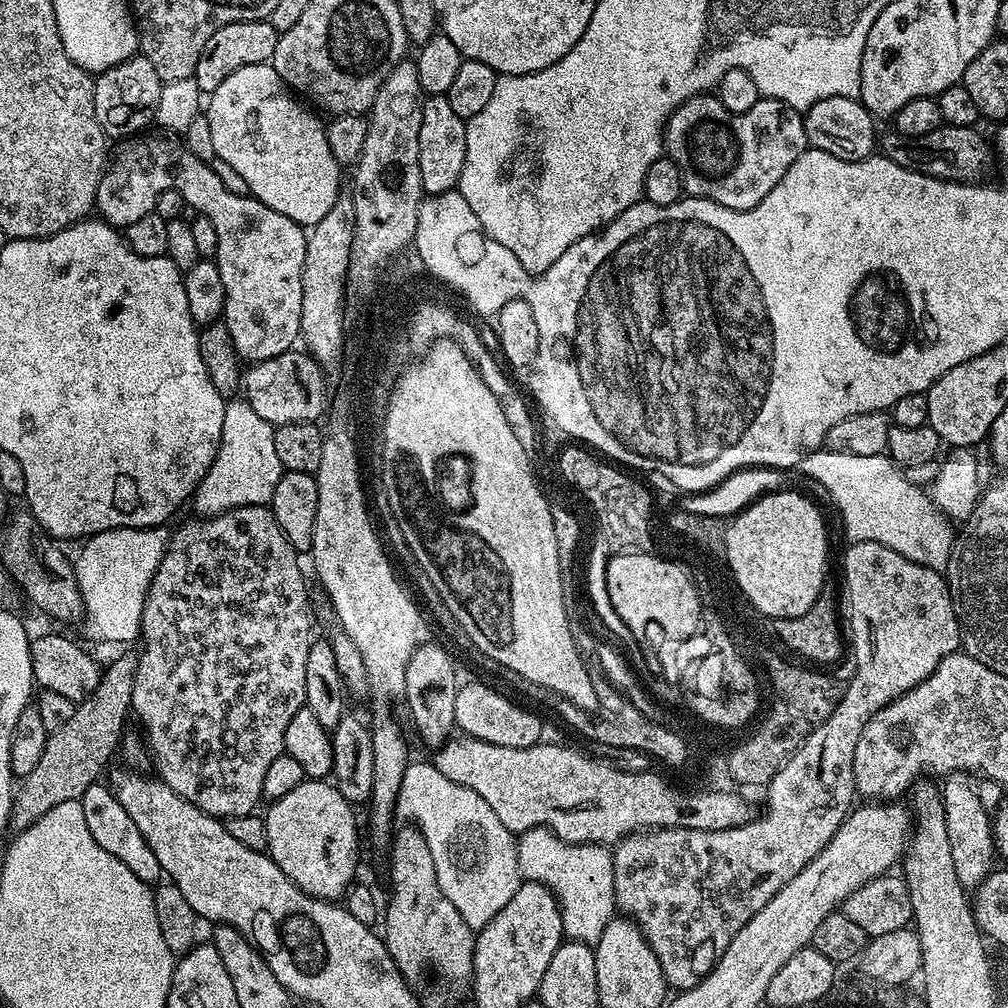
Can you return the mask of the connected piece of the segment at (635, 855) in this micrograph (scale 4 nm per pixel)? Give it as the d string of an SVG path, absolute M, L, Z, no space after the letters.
M878 542L849 543L846 548L848 548L844 552L844 588L848 591L846 628L847 631L848 628L852 631L850 652L856 655L856 669L853 670L852 677L849 680L847 678L844 696L838 702L834 712L809 731L806 739L800 744L800 748L780 767L778 774L774 774L772 781L767 784L768 812L762 813L761 816L759 813L748 824L743 824L737 828L727 828L726 830L658 828L643 832L631 832L630 835L624 837L611 849L612 861L614 862L616 907L629 920L636 921L636 925L646 938L650 950L654 950L654 954L662 966L662 974L666 978L669 989L683 990L692 988L698 982L702 982L705 976L711 972L712 967L722 958L722 954L726 950L726 946L730 946L734 934L738 934L738 930L742 930L742 926L746 926L746 922L750 922L750 918L754 918L754 914L758 910L762 910L762 906L766 906L766 902L770 902L770 898L774 898L774 894L778 894L778 890L782 890L782 886L786 886L786 882L790 882L790 878L794 878L800 873L827 846L830 838L834 838L834 834L839 830L840 824L848 817L848 813L854 807L852 799L857 799L858 796L854 786L854 746L858 746L858 738L866 726L866 722L870 722L870 718L874 718L874 714L878 714L878 710L882 710L887 704L894 702L899 696L906 694L914 686L918 686L918 682L930 678L930 674L934 674L938 662L942 662L942 658L946 658L961 647L960 627L958 626L958 618L950 598L948 581L941 573L935 572L934 569L928 569L926 565L912 562L909 558L904 558L902 554L895 553L894 550L879 545Z

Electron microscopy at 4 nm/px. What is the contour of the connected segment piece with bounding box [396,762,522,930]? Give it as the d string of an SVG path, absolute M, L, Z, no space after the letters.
M409 763L408 769L402 774L402 784L396 799L396 814L401 821L411 822L426 838L426 846L430 846L430 855L434 858L434 874L438 874L438 886L450 902L454 902L454 910L462 914L466 926L473 930L485 928L514 898L514 890L522 883L514 834L498 822L498 814L490 810L490 805L479 794L474 794L466 786L458 786L458 782L450 782L446 774L436 769L435 763Z

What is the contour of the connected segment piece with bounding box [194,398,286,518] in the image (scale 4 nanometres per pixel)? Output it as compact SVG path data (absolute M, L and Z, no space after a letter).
M232 398L225 403L222 418L220 449L194 493L194 504L201 517L216 516L232 508L271 505L274 486L284 473L282 462L278 462L278 449L274 446L276 428L266 418L261 418L243 398Z

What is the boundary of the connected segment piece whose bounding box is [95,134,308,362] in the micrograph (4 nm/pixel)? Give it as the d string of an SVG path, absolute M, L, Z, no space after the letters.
M141 135L125 143L128 145L113 160L111 157L110 163L105 167L96 191L95 211L99 219L108 221L117 230L125 230L155 209L156 194L161 186L176 188L178 194L182 194L184 203L194 206L199 215L210 218L214 231L218 233L218 250L214 259L218 271L222 274L222 286L226 286L222 322L230 330L230 338L234 338L236 355L241 361L255 362L269 360L289 351L295 345L292 343L295 340L297 343L301 339L302 270L308 247L305 229L290 218L286 218L286 214L278 214L278 210L270 210L270 206L266 206L251 194L243 196L226 190L226 186L211 169L209 161L188 155L188 147L184 145L179 135L148 135Z

